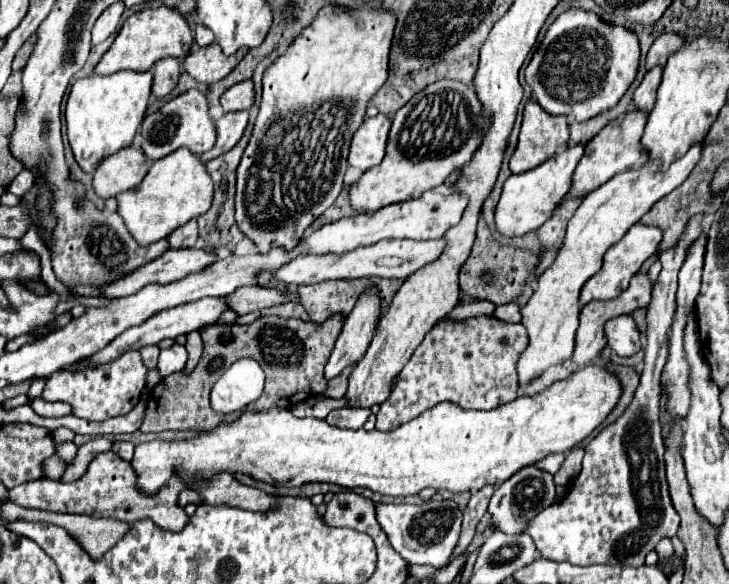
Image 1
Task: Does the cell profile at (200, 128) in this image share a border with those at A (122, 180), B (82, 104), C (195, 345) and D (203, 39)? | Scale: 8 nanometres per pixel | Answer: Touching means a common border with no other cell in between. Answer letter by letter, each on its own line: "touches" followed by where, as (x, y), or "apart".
A: touches (145, 155)
B: touches (141, 121)
C: apart
D: apart

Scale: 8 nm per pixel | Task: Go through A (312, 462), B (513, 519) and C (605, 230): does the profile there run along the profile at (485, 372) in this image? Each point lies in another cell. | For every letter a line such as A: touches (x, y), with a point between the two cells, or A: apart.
A: touches (453, 402)
B: apart
C: touches (520, 353)

